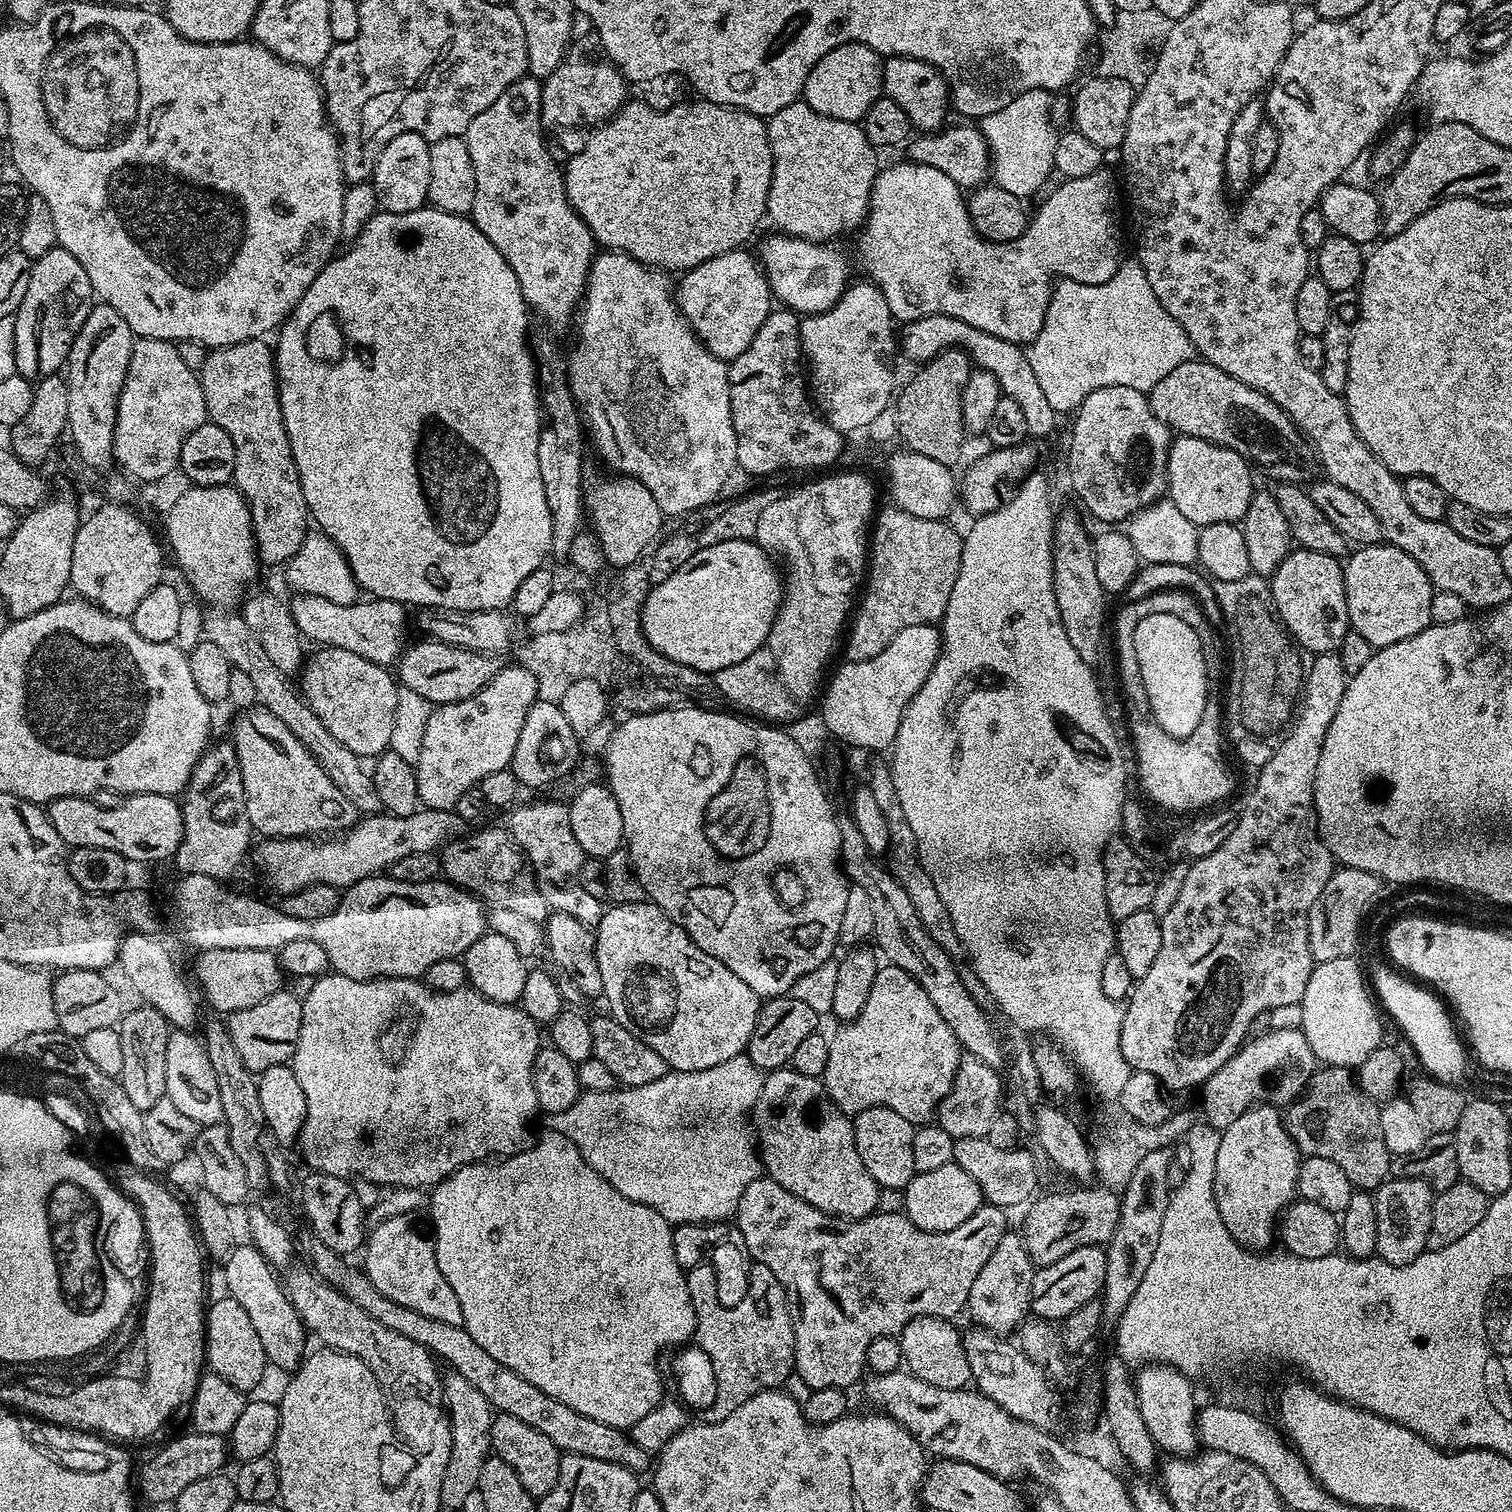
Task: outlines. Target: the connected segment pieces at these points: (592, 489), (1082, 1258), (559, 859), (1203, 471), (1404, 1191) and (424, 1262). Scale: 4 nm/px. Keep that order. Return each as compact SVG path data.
M608 474L605 480L596 480L593 484L591 481L587 485L584 502L586 516L590 524L592 520L593 533L591 532L591 535L594 540L594 535L596 535L596 540L600 543L600 548L598 548L599 555L603 556L611 567L613 564L613 569L616 570L627 568L628 565L637 563L641 559L640 555L644 551L647 553L657 543L658 537L661 535L660 527L666 523L664 511L660 509L658 502L654 502L654 494L650 494L650 490L646 490L646 486L642 486L642 482L638 482L633 476Z
M1082 1246L1066 1254L1066 1258L1058 1258L1058 1262L1037 1267L1032 1277L1031 1315L1049 1322L1063 1322L1074 1310L1097 1299L1104 1291L1107 1257L1103 1247Z
M536 800L533 804L520 802L507 813L506 829L511 840L527 857L532 869L538 890L552 912L570 914L570 918L578 918L578 922L589 926L599 924L606 908L601 900L589 894L586 886L580 881L580 867L586 859L578 846L578 838L574 838L574 830L570 830L570 814L567 803L559 804L556 800Z
M1177 435L1171 446L1168 448L1168 491L1166 493L1167 499L1174 502L1174 506L1178 506L1178 510L1182 510L1182 514L1186 514L1186 518L1190 518L1190 522L1194 522L1197 526L1203 526L1206 524L1213 524L1214 522L1226 522L1227 524L1235 524L1243 521L1246 514L1246 506L1250 506L1250 498L1254 491L1254 485L1252 485L1252 472L1249 461L1243 456L1239 456L1234 450L1229 448L1223 448L1217 444L1211 444L1206 442L1202 438L1194 438L1193 436Z
M1398 1176L1389 1178L1375 1189L1378 1214L1378 1242L1376 1256L1390 1266L1406 1266L1426 1251L1430 1234L1430 1214L1434 1193L1425 1180Z
M404 1213L377 1223L372 1228L373 1232L371 1229L367 1233L362 1248L362 1271L386 1298L393 1299L399 1305L440 1322L463 1325L458 1297L454 1290L450 1290L450 1282L442 1278L442 1270L438 1270L435 1239L426 1231L425 1221L423 1224L419 1218L416 1214Z

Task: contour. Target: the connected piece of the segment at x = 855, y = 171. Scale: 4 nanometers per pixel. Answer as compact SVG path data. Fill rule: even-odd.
M797 102L778 110L778 114L767 117L768 137L770 138L770 150L772 151L772 181L770 182L770 194L768 195L767 219L773 220L777 224L779 231L785 236L797 236L803 240L815 240L817 242L835 241L835 236L840 236L843 232L855 233L867 221L868 203L872 201L872 187L876 181L878 163L876 164L877 149L872 147L872 143L866 138L863 127L859 123L850 120L839 120L830 118L826 114L818 114L810 105Z

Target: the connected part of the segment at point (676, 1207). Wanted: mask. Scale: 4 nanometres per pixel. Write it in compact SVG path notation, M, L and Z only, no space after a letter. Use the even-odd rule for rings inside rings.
M747 1054L729 1058L727 1062L721 1062L718 1066L710 1066L710 1070L694 1070L693 1072L669 1070L665 1076L658 1078L658 1082L646 1082L646 1086L634 1086L633 1088L617 1086L611 1092L584 1092L576 1099L574 1106L561 1112L551 1113L550 1128L551 1131L561 1132L566 1138L570 1138L570 1142L578 1146L582 1158L586 1158L586 1162L590 1162L590 1166L598 1170L598 1174L602 1174L602 1178L606 1178L606 1182L610 1182L610 1186L618 1190L618 1194L626 1194L630 1202L642 1202L642 1206L650 1206L650 1210L662 1214L662 1218L666 1218L673 1226L677 1224L718 1224L727 1221L735 1213L738 1202L742 1198L742 1190L746 1190L750 1182L759 1180L762 1176L762 1161L753 1129L750 1127L749 1113L756 1104L758 1094L764 1085L764 1078L765 1073L758 1066L754 1066L754 1062Z

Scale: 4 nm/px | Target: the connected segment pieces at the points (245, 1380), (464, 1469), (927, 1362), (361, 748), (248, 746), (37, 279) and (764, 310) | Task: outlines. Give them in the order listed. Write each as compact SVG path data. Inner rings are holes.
M221 1296L221 1300L216 1300L213 1304L211 1301L206 1312L206 1364L211 1371L226 1378L230 1386L242 1393L251 1394L254 1386L258 1386L261 1381L262 1372L269 1362L246 1310L242 1310L242 1306L238 1306L232 1296Z
M447 1371L441 1379L441 1395L451 1430L450 1461L442 1476L439 1500L443 1509L462 1507L468 1498L476 1492L478 1477L482 1466L491 1455L489 1430L492 1429L494 1410L480 1390L460 1376L456 1371Z
M919 1316L898 1333L904 1355L903 1367L913 1376L930 1382L930 1386L943 1388L967 1388L972 1375L970 1362L966 1362L966 1350L961 1329L956 1329L951 1319L943 1316Z
M323 647L305 661L299 673L299 691L303 700L322 720L322 725L342 745L361 758L375 758L389 747L394 716L401 689L387 667L358 654L338 648Z
M263 706L250 707L241 711L238 716L240 717L232 724L230 742L238 754L246 814L252 824L253 833L264 838L319 837L321 834L343 833L357 823L358 813L353 803L342 795L342 791L330 780L306 745L290 732L289 726Z
M59 246L40 256L33 263L25 297L13 317L17 375L33 382L55 375L67 363L74 338L93 306L90 278L78 258Z
M744 248L718 254L718 258L710 258L687 269L679 277L674 295L680 313L688 319L696 337L725 362L736 360L738 354L754 342L754 334L758 334L762 322L766 322L774 310L774 297L764 269L760 267L757 257L753 253L751 256Z

